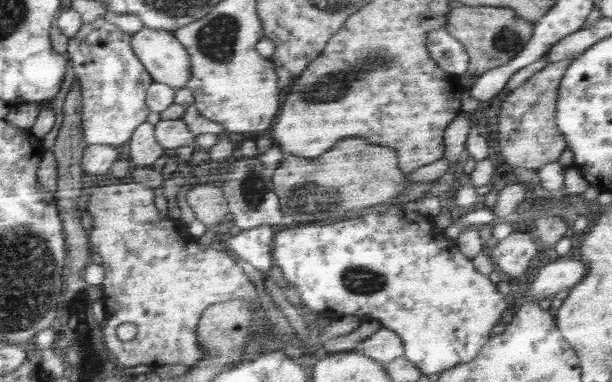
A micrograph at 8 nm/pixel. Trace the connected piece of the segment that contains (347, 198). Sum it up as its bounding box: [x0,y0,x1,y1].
[273,137,411,227]

